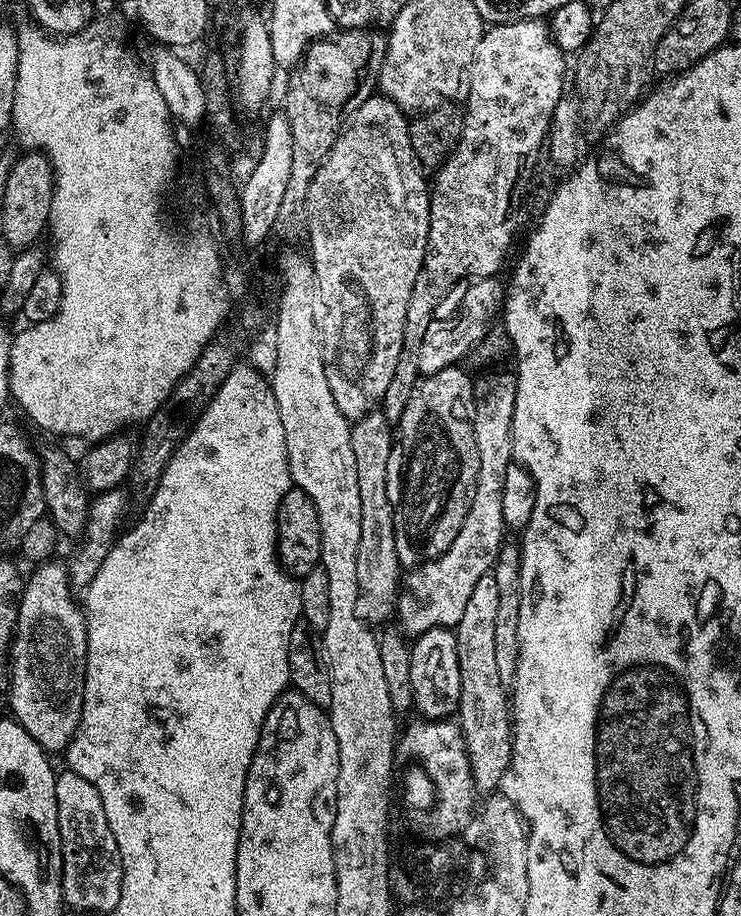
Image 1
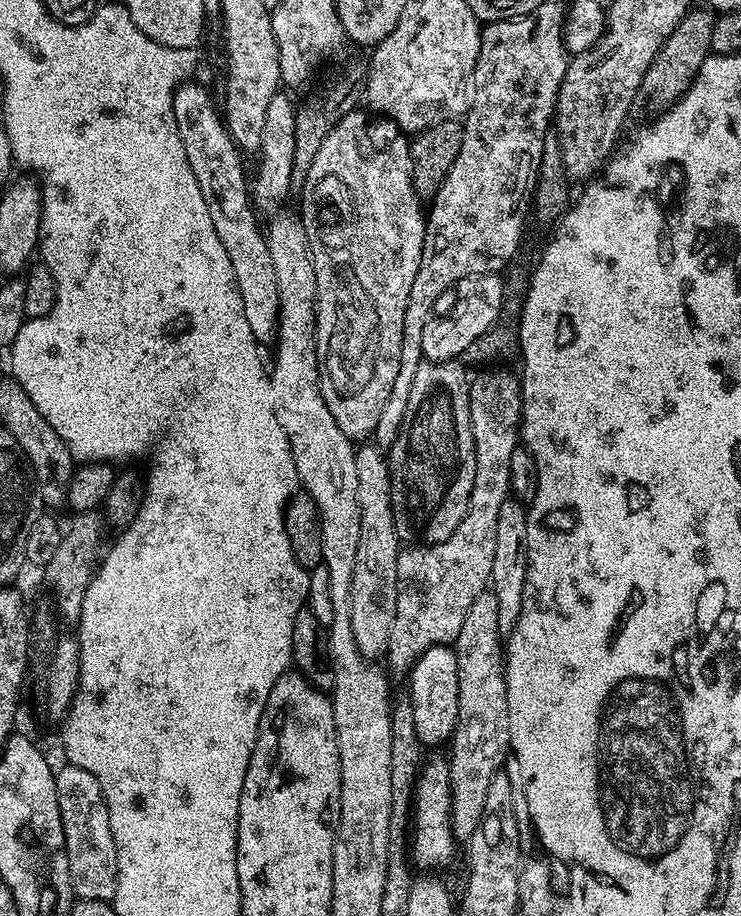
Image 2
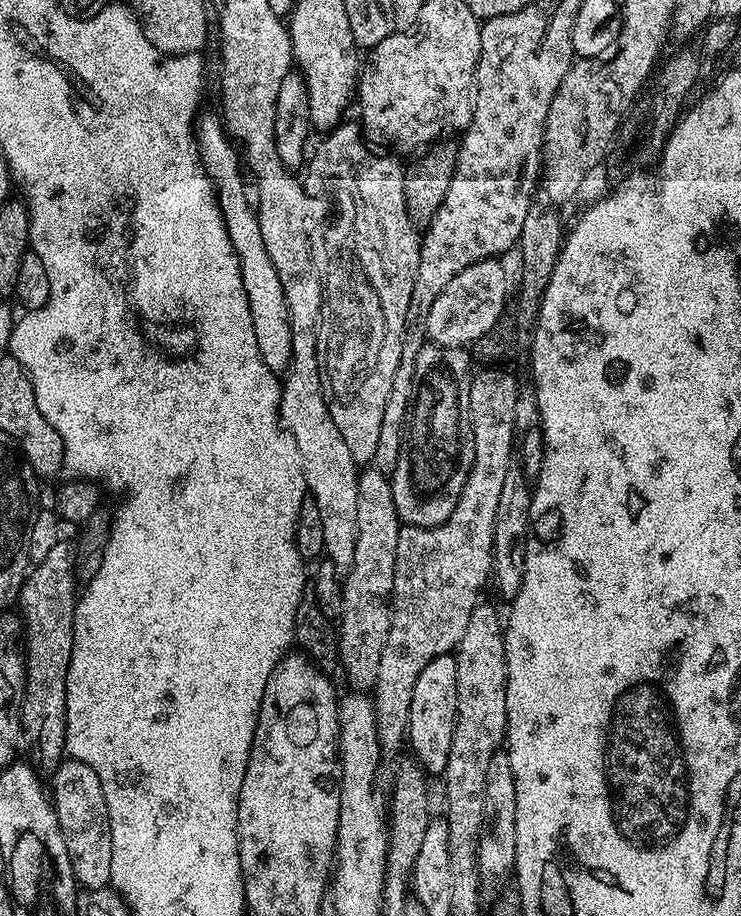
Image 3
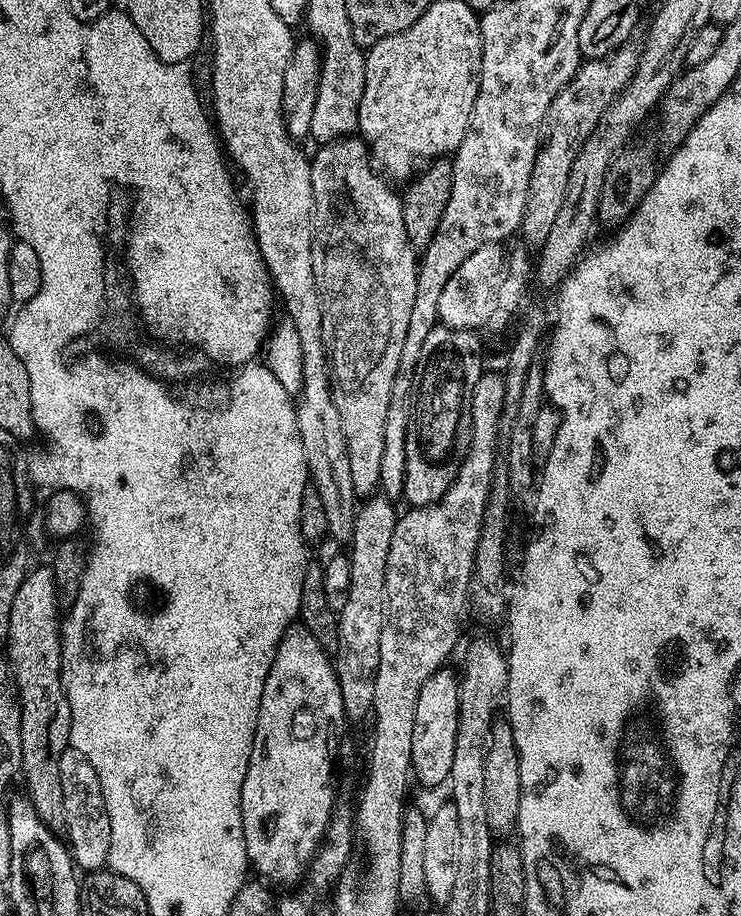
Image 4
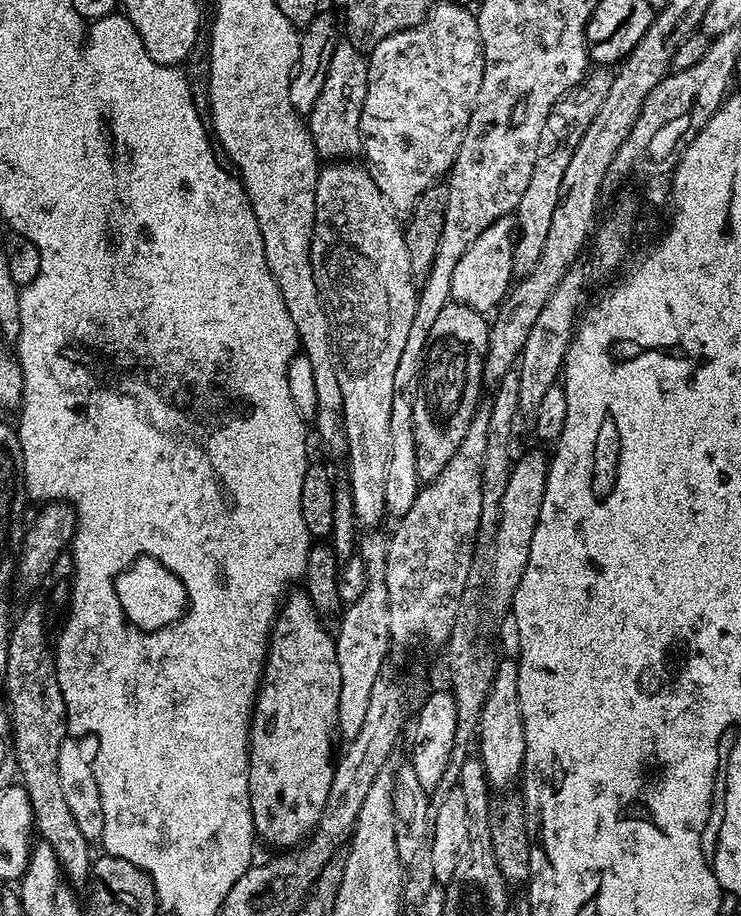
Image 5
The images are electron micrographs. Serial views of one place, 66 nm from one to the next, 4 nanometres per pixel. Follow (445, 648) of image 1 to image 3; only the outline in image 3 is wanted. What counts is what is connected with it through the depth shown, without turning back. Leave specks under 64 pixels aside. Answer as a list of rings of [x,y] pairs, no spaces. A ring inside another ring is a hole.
[[[449,654],[426,662],[418,682],[414,682],[414,698],[410,698],[407,743],[412,743],[411,755],[420,763],[425,773],[432,778],[443,777],[450,758],[450,742],[454,738],[456,725],[456,703],[458,702],[458,670],[456,657]]]

